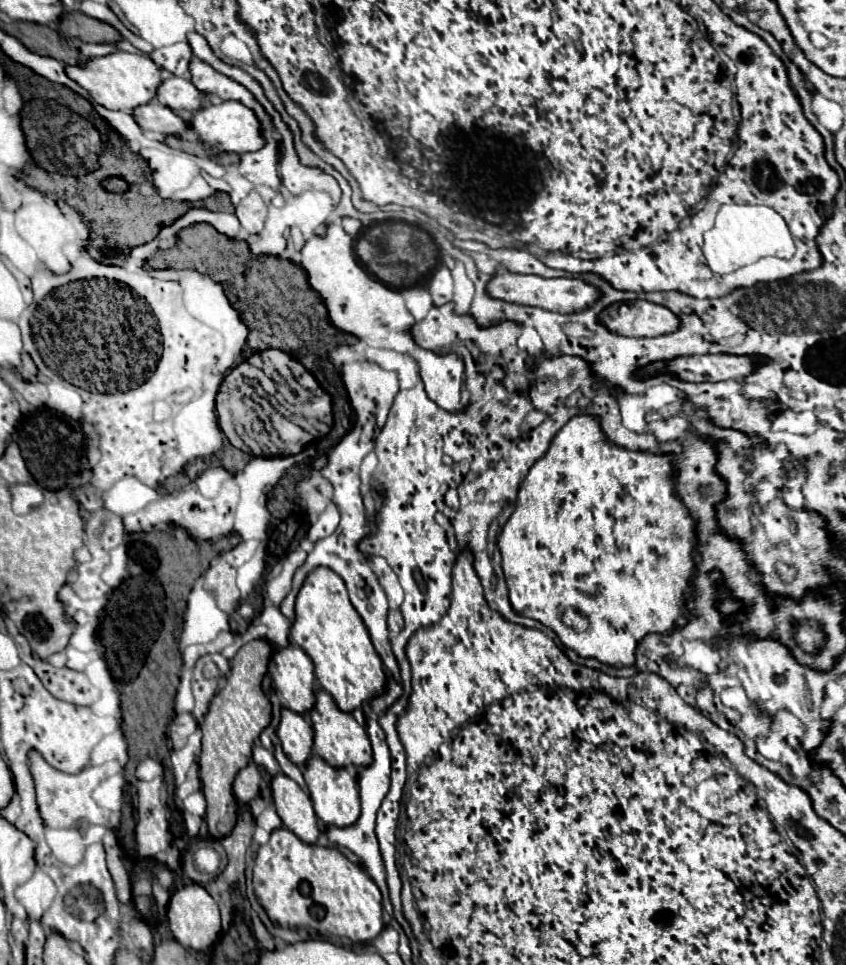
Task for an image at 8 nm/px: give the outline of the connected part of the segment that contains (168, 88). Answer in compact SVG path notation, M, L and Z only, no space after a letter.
M178 76L166 78L160 84L156 98L180 116L186 116L186 112L196 114L196 110L200 110L208 100L206 94L200 94L200 90L196 90L196 86L192 86L190 80Z

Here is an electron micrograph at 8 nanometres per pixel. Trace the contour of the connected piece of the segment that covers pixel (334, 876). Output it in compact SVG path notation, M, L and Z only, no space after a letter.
M286 828L274 830L270 842L260 846L252 884L260 906L276 926L308 926L324 936L344 936L352 942L370 942L384 928L382 894L372 878L340 850L304 844Z

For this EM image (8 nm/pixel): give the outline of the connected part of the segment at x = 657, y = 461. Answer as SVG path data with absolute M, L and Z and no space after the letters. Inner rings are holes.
M578 414L576 418L570 418L568 424L554 436L548 452L530 468L526 474L524 482L520 484L518 500L516 500L516 510L508 518L508 522L502 528L502 534L498 538L498 548L502 554L502 570L506 576L506 584L510 590L510 604L518 614L524 614L526 618L534 618L542 622L544 626L552 628L560 642L574 650L582 658L596 658L612 668L622 668L622 666L634 666L636 664L636 650L638 644L644 640L648 634L670 634L676 626L686 626L694 614L688 612L686 602L688 598L694 596L696 586L694 586L694 566L700 558L698 554L698 536L682 536L678 540L672 538L672 532L680 526L696 526L696 518L690 514L688 506L682 502L682 498L676 494L676 484L678 484L678 468L674 466L674 454L652 454L652 452L640 452L640 450L624 450L616 444L612 444L606 434L602 432L600 418L592 414ZM566 606L574 606L576 610L584 612L590 620L590 628L584 634L576 634L570 628L562 624L562 612Z

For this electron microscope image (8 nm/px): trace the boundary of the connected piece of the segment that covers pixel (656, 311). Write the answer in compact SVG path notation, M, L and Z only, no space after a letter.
M646 300L614 304L600 314L600 320L612 332L636 338L664 336L680 328L680 318L672 310Z

